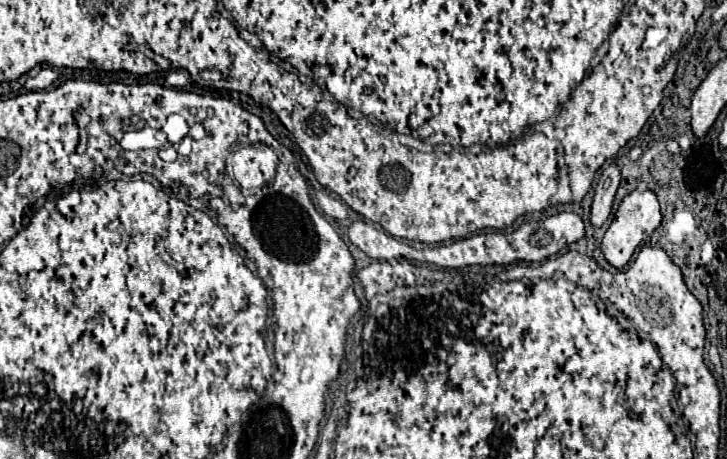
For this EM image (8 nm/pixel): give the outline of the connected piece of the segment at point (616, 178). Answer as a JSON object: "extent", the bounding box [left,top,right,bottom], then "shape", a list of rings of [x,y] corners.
{"extent":[590,163,620,227],"shape":[[[610,163],[596,185],[596,193],[594,193],[594,201],[592,201],[592,213],[590,213],[590,221],[592,225],[600,227],[602,223],[606,223],[610,211],[612,211],[612,203],[614,203],[614,195],[616,189],[620,185],[620,169],[616,163]]]}

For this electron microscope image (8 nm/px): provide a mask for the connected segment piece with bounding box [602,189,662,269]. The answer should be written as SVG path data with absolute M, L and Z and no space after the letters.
M636 189L630 195L626 195L622 199L616 215L614 215L612 225L608 227L608 231L606 231L604 239L602 239L602 253L604 253L606 261L612 267L622 269L630 261L634 249L644 239L648 239L652 235L652 231L660 225L660 221L662 221L662 213L660 213L660 203L658 203L658 197L656 197L654 191L648 191L648 189L646 191L638 191Z

